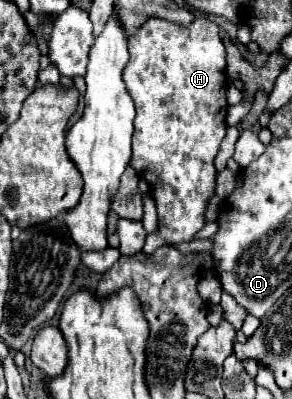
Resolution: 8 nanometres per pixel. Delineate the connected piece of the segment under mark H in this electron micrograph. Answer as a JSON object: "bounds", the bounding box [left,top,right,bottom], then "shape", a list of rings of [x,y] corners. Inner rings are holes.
{"bounds":[123,17,227,255],"shape":[[[155,17],[147,19],[147,23],[143,23],[143,27],[139,27],[139,31],[129,39],[129,61],[123,69],[123,81],[137,109],[133,157],[129,165],[149,183],[159,215],[159,233],[147,235],[141,249],[145,255],[151,255],[165,243],[191,241],[193,235],[205,225],[203,215],[207,209],[207,199],[213,195],[217,177],[213,159],[227,129],[225,45],[221,41],[219,25],[209,17],[197,17],[189,27]]]}

